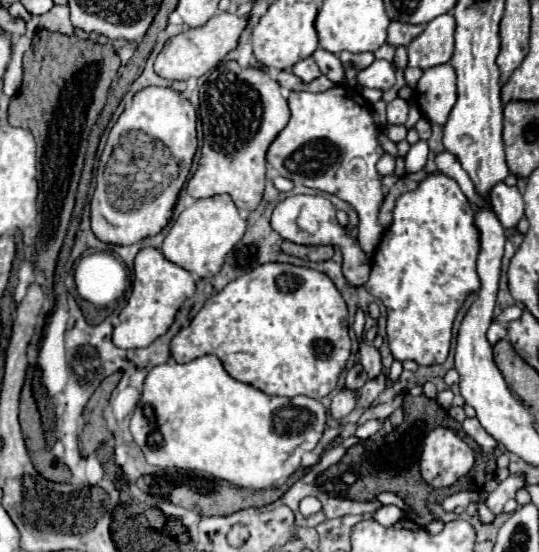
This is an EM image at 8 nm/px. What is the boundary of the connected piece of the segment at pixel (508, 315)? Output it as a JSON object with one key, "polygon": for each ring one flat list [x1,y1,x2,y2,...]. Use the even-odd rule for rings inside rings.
{"polygon":[[514,304,514,306,510,306,510,308,504,308,502,312,500,312,500,316,498,316,498,322,502,322,502,324,508,324,508,322,514,322,514,320,518,320,522,316,522,306,520,304]]}

